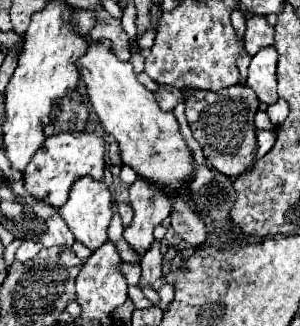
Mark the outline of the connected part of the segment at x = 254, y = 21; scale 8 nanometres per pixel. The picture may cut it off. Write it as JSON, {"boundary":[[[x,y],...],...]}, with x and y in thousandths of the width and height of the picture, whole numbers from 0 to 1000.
{"boundary":[[[833,49],[820,67],[820,104],[813,104],[813,135],[820,160],[847,172],[867,147],[907,141],[913,129],[913,86],[893,74],[880,49]]]}

